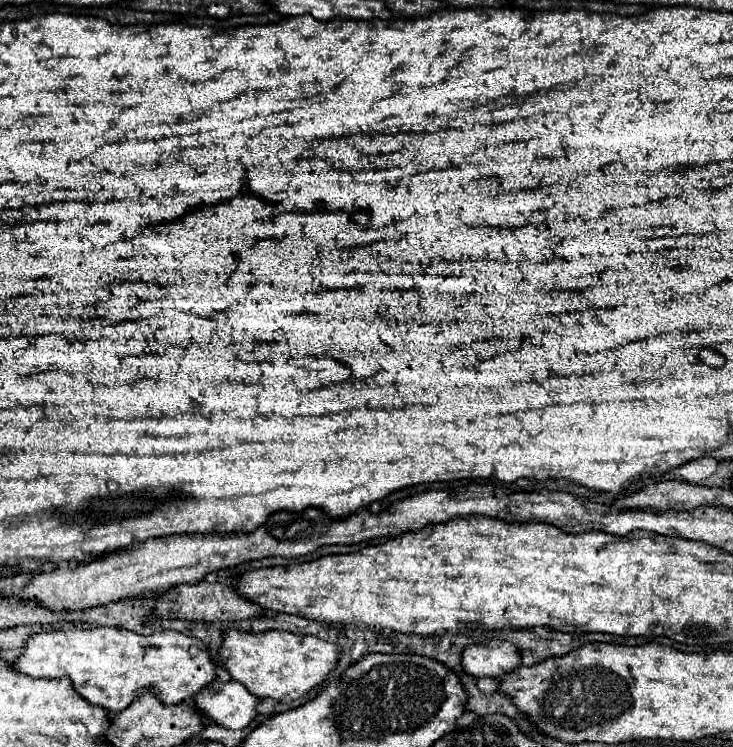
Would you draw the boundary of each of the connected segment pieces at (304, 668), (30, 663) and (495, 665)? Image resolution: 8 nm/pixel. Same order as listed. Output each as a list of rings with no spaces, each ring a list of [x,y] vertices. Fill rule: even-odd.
[[[230,628],[222,634],[222,646],[218,650],[220,664],[226,668],[226,672],[240,684],[246,686],[246,690],[258,698],[274,698],[278,702],[294,702],[302,698],[304,694],[310,692],[310,688],[318,686],[330,670],[334,670],[338,658],[340,658],[340,648],[332,642],[324,642],[316,636],[296,636],[286,630],[268,630],[262,634],[250,634],[250,632],[240,632],[236,628]]]
[[[104,626],[96,630],[58,630],[58,632],[40,632],[30,636],[24,642],[24,652],[12,662],[16,672],[36,676],[36,678],[70,678],[72,688],[92,706],[100,706],[110,714],[118,714],[128,706],[140,692],[148,690],[156,694],[162,704],[180,704],[194,698],[194,694],[206,684],[216,678],[214,670],[216,664],[210,660],[206,646],[190,636],[184,636],[174,630],[154,632],[150,636],[140,636],[126,628]]]
[[[486,640],[482,644],[466,646],[462,652],[462,668],[474,678],[502,678],[520,666],[520,654],[512,642]]]

